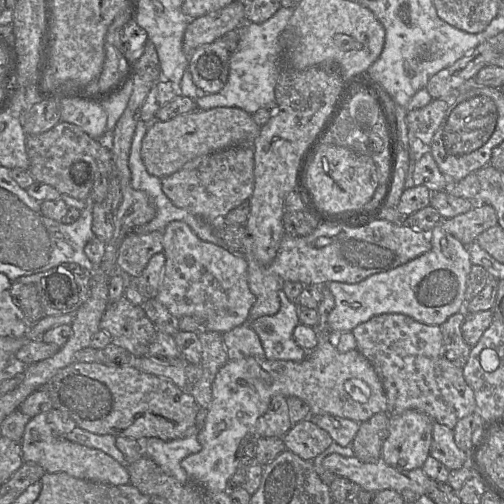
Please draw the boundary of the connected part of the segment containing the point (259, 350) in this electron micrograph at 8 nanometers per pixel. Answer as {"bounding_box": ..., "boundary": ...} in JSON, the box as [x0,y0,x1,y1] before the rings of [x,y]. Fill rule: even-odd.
{"bounding_box":[222,324,267,360],"boundary":[[[243,324],[222,334],[229,360],[248,357],[267,359],[257,333],[249,324]]]}

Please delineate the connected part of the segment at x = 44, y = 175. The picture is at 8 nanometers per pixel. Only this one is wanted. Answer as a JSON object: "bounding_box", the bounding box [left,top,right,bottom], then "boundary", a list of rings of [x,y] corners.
{"bounding_box":[26,122,116,200],"boundary":[[[59,122],[50,130],[38,135],[26,135],[28,171],[36,182],[46,183],[78,200],[86,200],[99,176],[111,179],[116,176],[111,148],[90,137],[76,125]]]}

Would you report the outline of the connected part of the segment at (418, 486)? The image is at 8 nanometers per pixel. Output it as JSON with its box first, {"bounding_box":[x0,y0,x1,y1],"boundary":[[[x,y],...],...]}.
{"bounding_box":[322,453,431,495],"boundary":[[[332,453],[322,461],[325,470],[345,477],[363,490],[379,492],[386,489],[402,492],[412,490],[418,495],[428,495],[431,479],[421,468],[398,470],[379,458],[373,463],[364,463],[357,457],[345,457]]]}

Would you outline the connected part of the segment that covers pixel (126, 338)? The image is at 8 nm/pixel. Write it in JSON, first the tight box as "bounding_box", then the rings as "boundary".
{"bounding_box":[100,296,158,356],"boundary":[[[124,296],[110,301],[100,321],[100,330],[111,337],[112,343],[135,356],[145,356],[156,338],[158,329],[141,306]]]}

